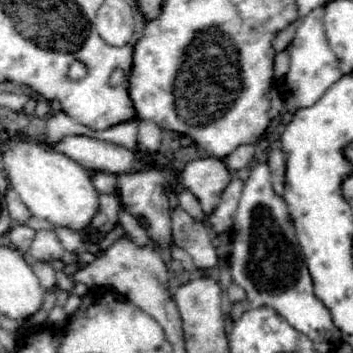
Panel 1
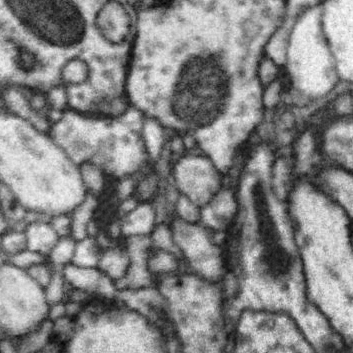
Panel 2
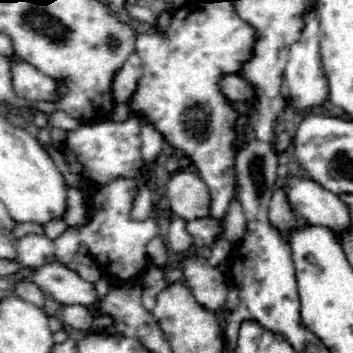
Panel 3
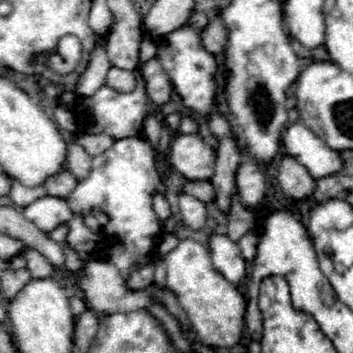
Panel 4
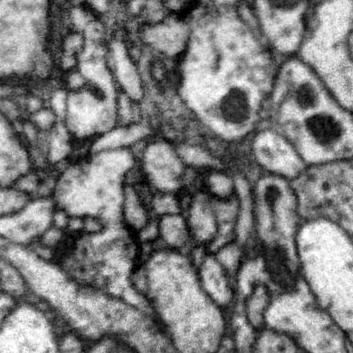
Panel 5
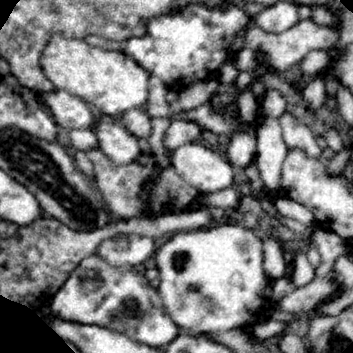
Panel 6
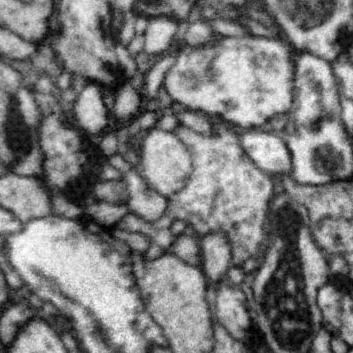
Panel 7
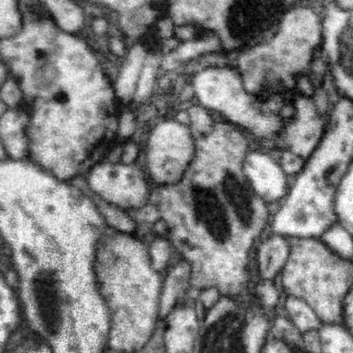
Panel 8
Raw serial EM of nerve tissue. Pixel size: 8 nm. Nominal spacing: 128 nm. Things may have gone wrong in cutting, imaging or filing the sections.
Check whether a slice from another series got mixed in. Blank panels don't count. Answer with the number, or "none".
none

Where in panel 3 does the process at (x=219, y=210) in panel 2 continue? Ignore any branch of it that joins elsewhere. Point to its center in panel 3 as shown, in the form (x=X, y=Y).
(x=205, y=231)

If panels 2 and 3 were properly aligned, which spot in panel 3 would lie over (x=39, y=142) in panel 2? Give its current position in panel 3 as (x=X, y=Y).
(x=38, y=161)

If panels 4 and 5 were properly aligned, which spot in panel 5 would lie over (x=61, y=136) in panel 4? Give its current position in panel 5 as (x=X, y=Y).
(x=39, y=151)

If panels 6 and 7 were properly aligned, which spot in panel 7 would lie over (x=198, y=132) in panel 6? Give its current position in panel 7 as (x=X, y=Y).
(x=147, y=194)

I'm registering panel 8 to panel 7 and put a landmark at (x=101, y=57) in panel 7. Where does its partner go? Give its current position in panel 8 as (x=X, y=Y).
(x=151, y=37)

